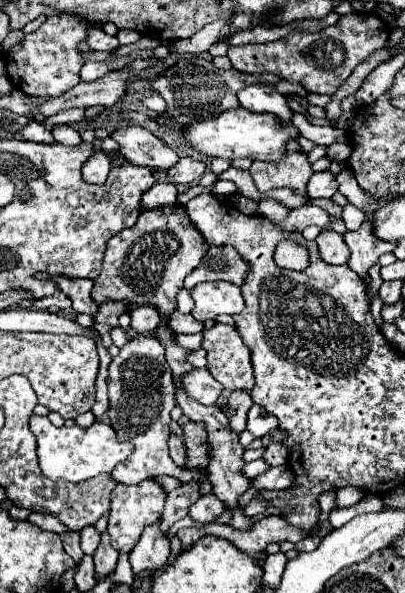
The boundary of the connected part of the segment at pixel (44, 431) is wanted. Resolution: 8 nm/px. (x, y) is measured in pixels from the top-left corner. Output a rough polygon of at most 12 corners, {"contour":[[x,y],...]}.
{"contour":[[32,416],[46,478],[110,472],[134,446],[112,426],[52,426]]}

